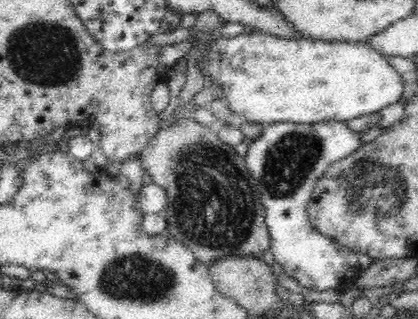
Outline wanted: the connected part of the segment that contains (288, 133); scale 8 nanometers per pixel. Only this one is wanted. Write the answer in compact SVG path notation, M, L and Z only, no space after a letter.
M287 121L268 125L264 135L257 137L248 147L246 165L258 182L258 189L262 196L264 222L270 235L270 251L275 262L283 267L284 273L296 279L305 289L311 289L314 292L335 289L338 293L343 293L354 287L357 277L362 273L358 261L359 254L345 245L340 245L335 238L319 232L309 219L306 206L317 188L319 179L325 176L327 167L350 157L363 145L361 133L351 130L347 122L327 121L307 124Z

